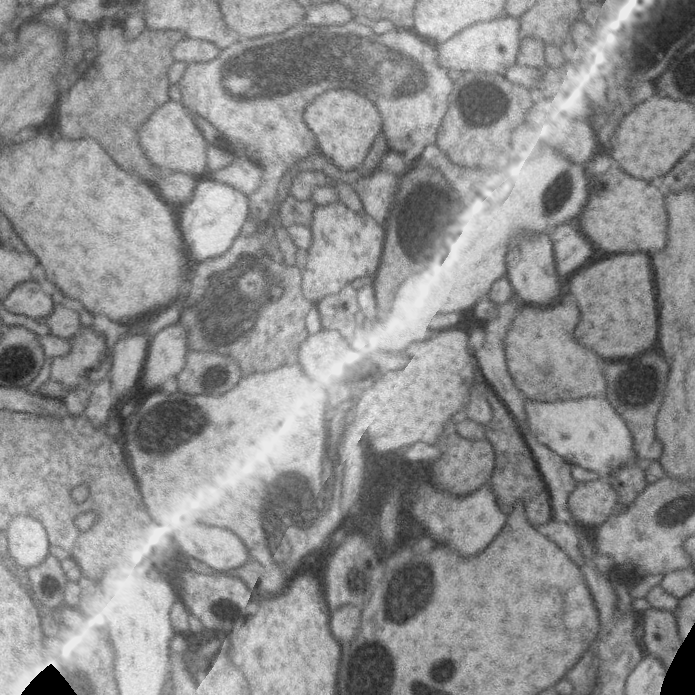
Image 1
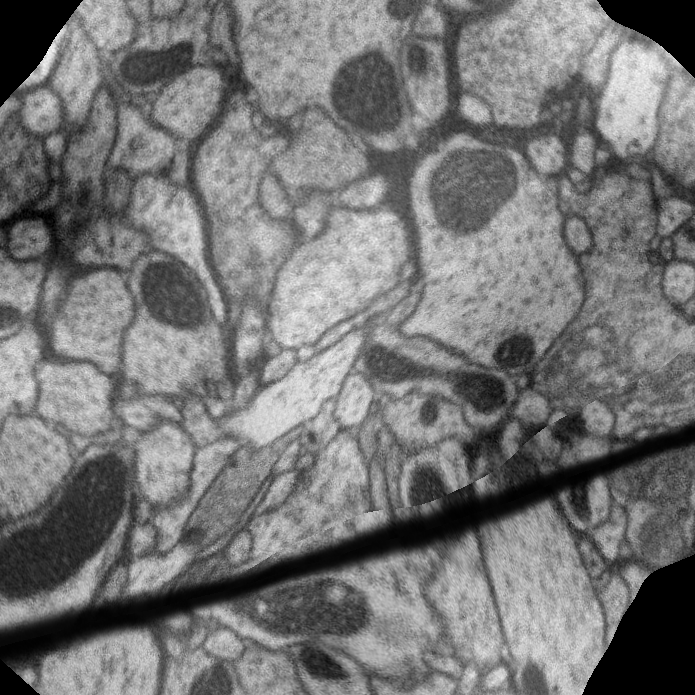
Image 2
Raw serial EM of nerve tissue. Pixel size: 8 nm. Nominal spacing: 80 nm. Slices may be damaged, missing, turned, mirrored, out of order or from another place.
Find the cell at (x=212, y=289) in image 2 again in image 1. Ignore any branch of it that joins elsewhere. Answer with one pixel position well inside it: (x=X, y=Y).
(x=587, y=433)

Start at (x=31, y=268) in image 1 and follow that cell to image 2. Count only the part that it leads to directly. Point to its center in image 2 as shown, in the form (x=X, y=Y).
(x=607, y=542)

